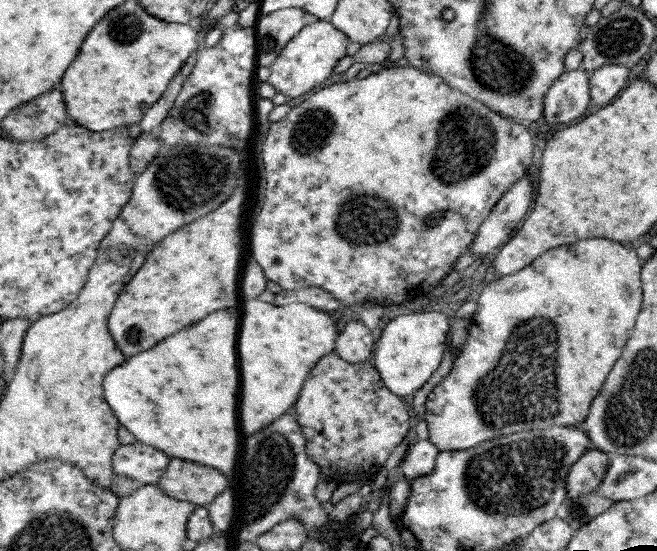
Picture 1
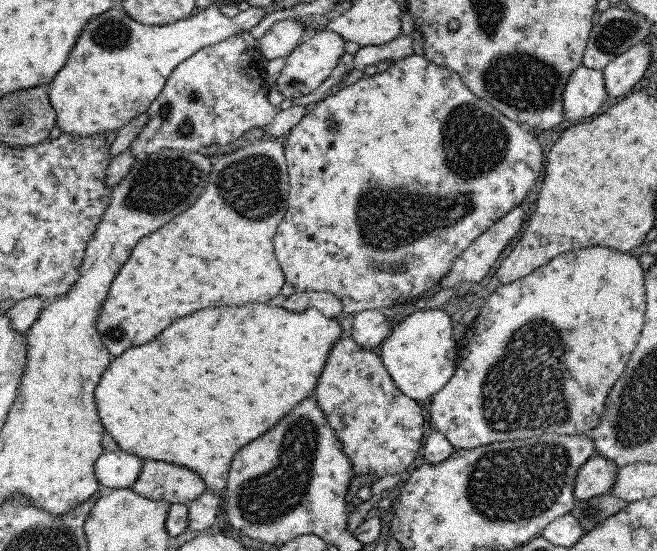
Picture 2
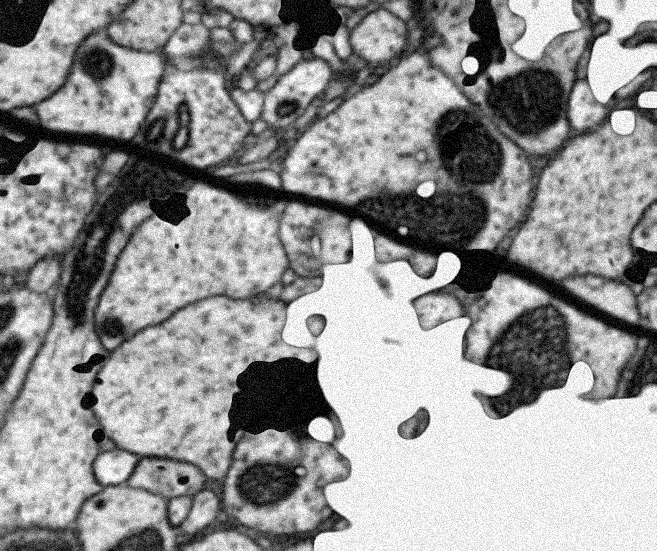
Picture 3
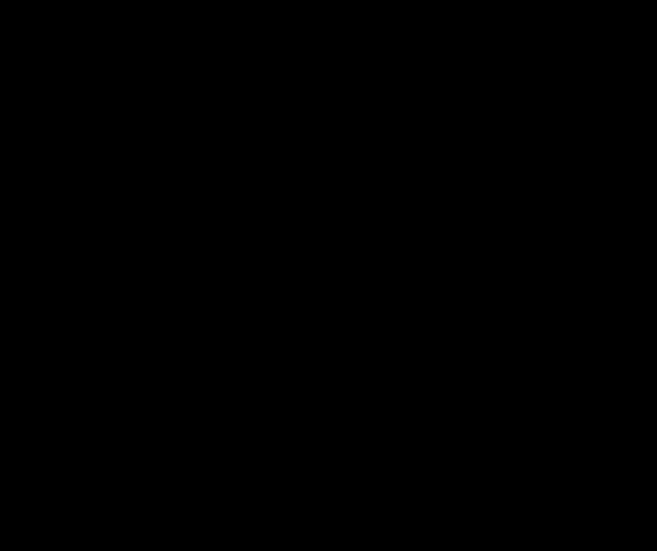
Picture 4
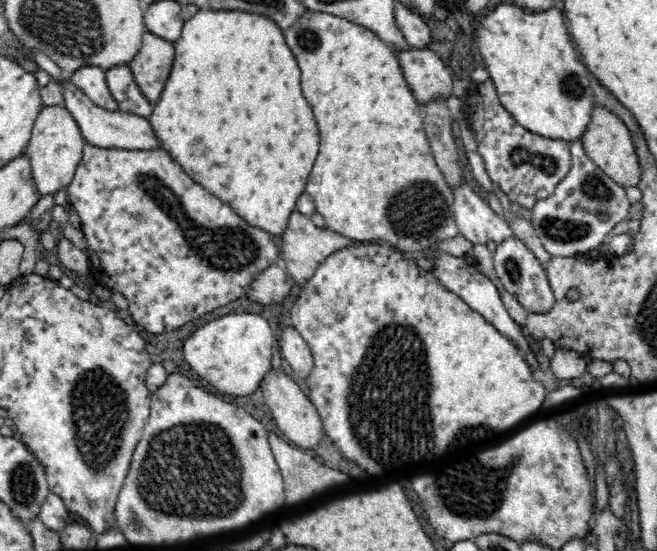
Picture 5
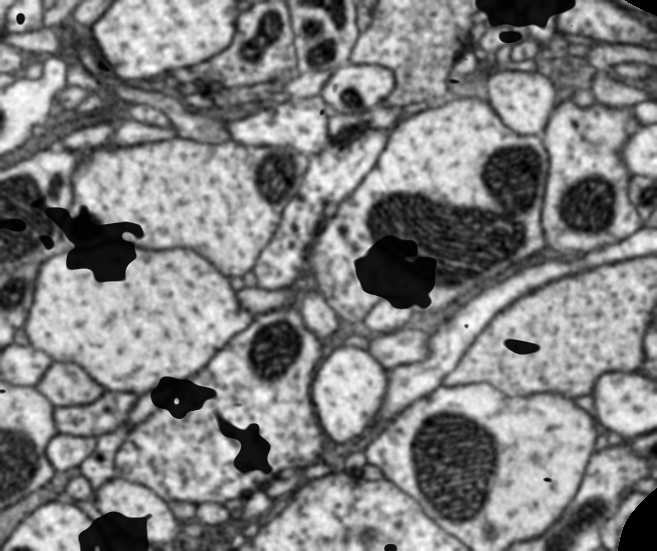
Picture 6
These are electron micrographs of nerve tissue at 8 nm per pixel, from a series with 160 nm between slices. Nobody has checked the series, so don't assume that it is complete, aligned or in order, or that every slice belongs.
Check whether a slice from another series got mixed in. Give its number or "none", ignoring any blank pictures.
none

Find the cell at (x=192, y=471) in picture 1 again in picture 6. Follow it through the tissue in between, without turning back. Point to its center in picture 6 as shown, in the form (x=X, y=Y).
(x=67, y=385)

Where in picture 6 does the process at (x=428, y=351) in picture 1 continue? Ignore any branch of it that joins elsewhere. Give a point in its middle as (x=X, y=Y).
(x=349, y=387)

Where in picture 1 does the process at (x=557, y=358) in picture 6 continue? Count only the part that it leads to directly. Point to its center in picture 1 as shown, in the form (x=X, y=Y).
(x=611, y=176)

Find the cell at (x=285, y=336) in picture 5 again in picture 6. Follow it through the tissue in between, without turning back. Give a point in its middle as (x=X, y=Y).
(x=388, y=315)

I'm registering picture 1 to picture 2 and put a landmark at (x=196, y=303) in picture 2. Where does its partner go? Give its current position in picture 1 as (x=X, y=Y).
(x=210, y=304)

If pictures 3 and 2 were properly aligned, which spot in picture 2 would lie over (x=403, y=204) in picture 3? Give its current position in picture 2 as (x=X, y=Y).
(x=409, y=189)

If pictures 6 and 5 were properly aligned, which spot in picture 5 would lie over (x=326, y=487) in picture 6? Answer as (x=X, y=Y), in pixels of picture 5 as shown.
(x=127, y=344)

